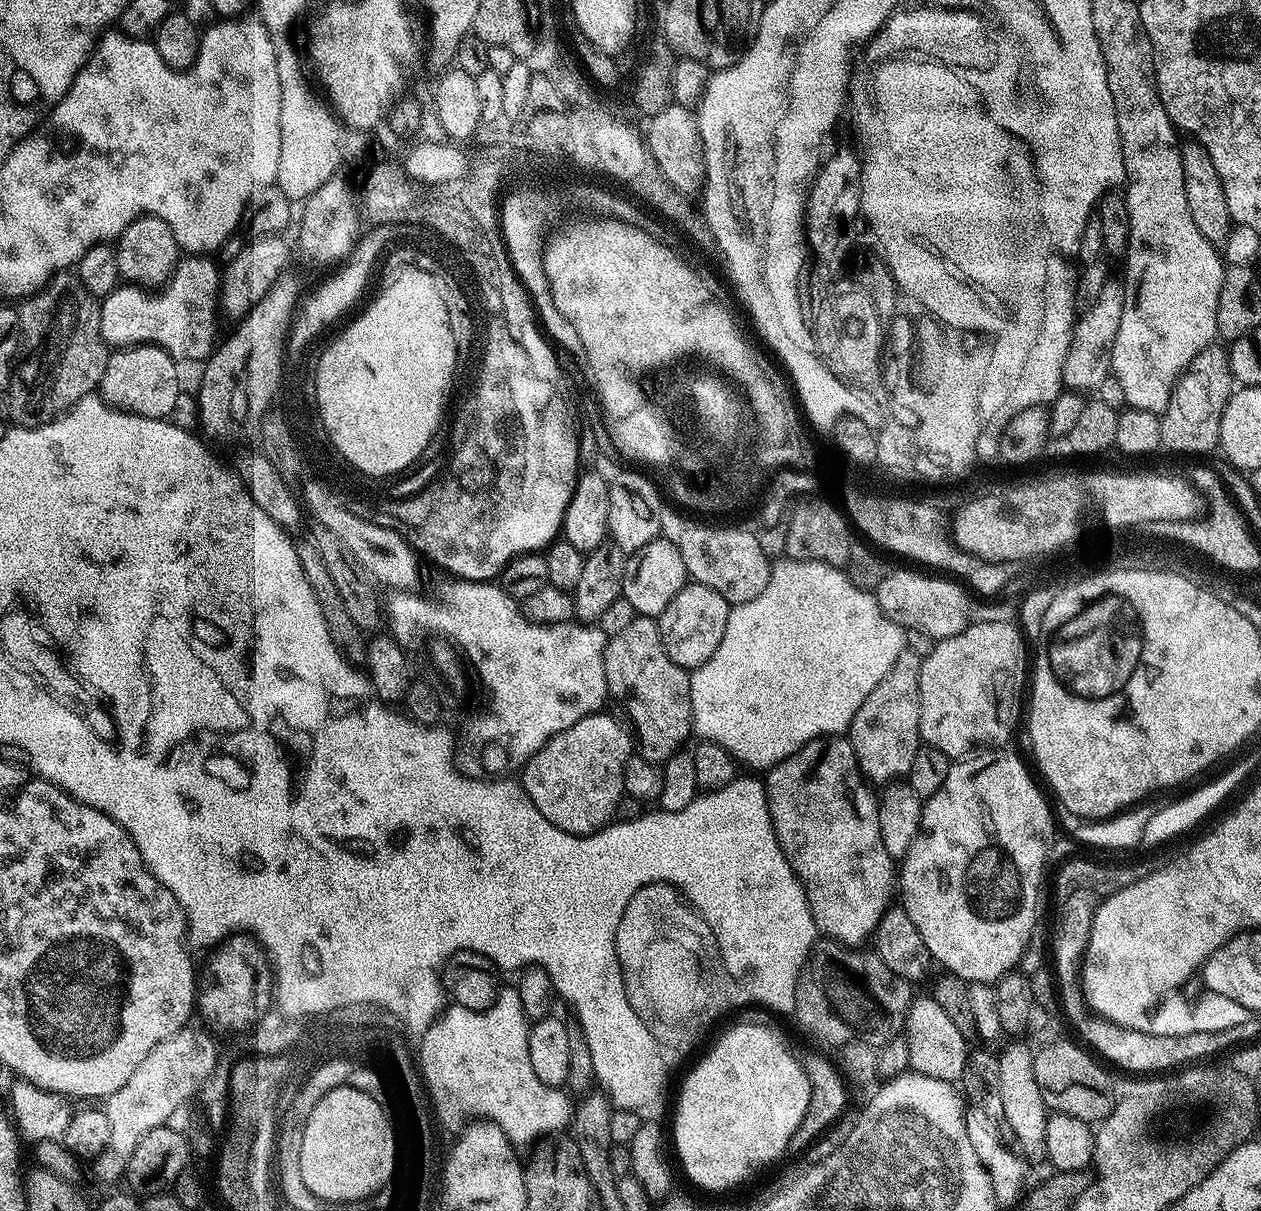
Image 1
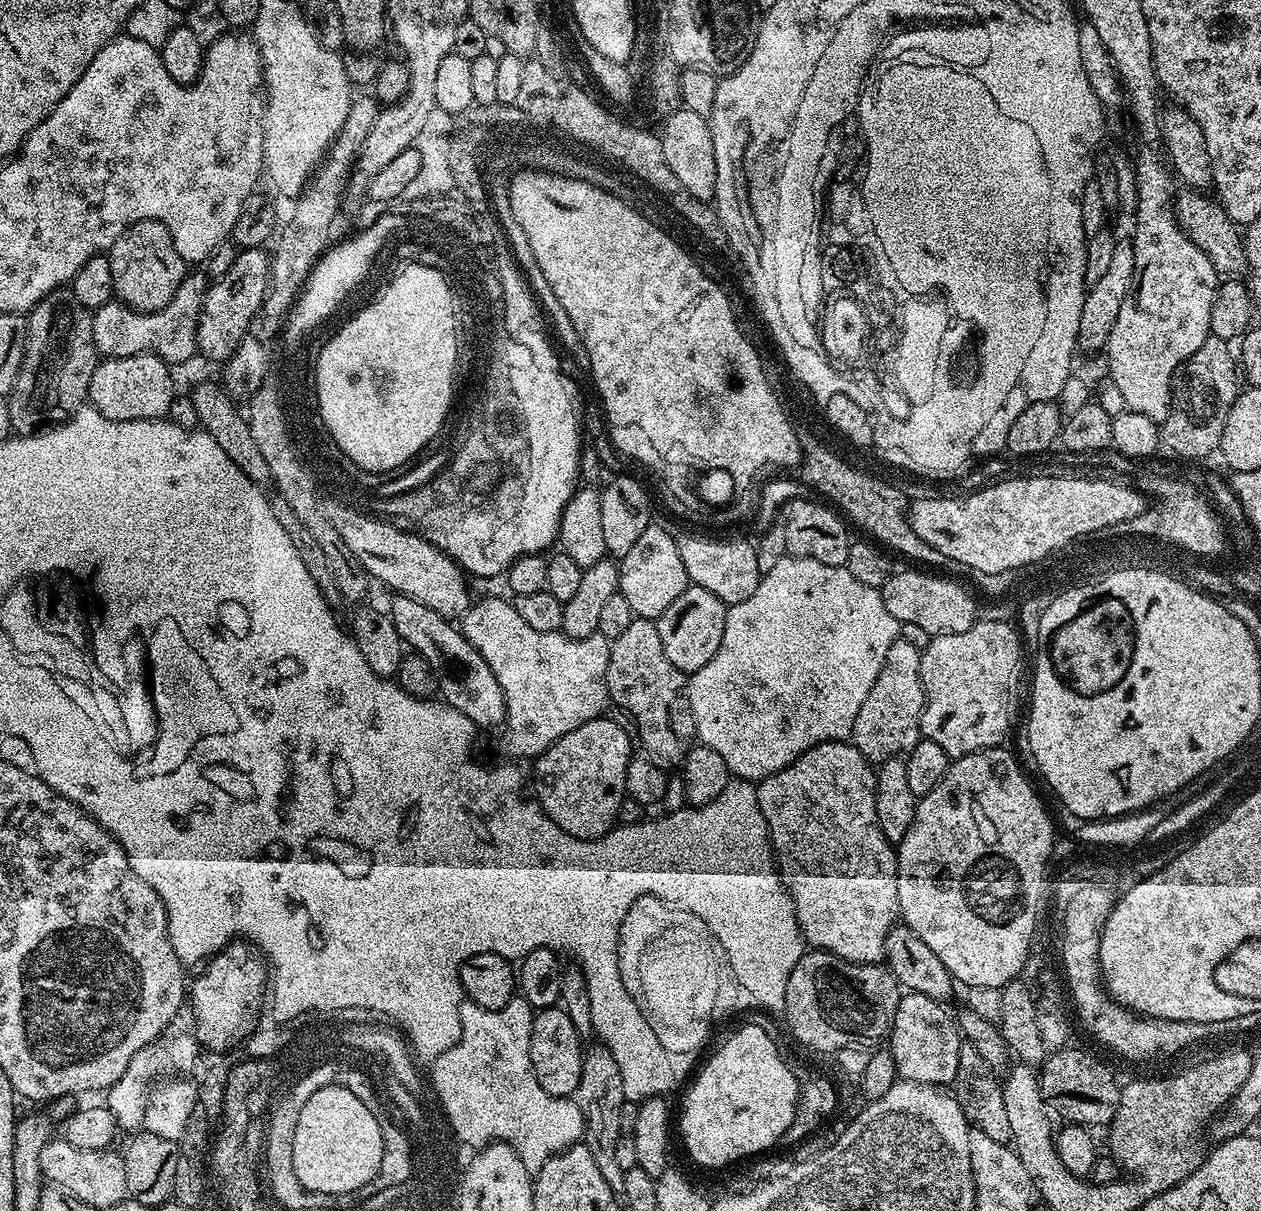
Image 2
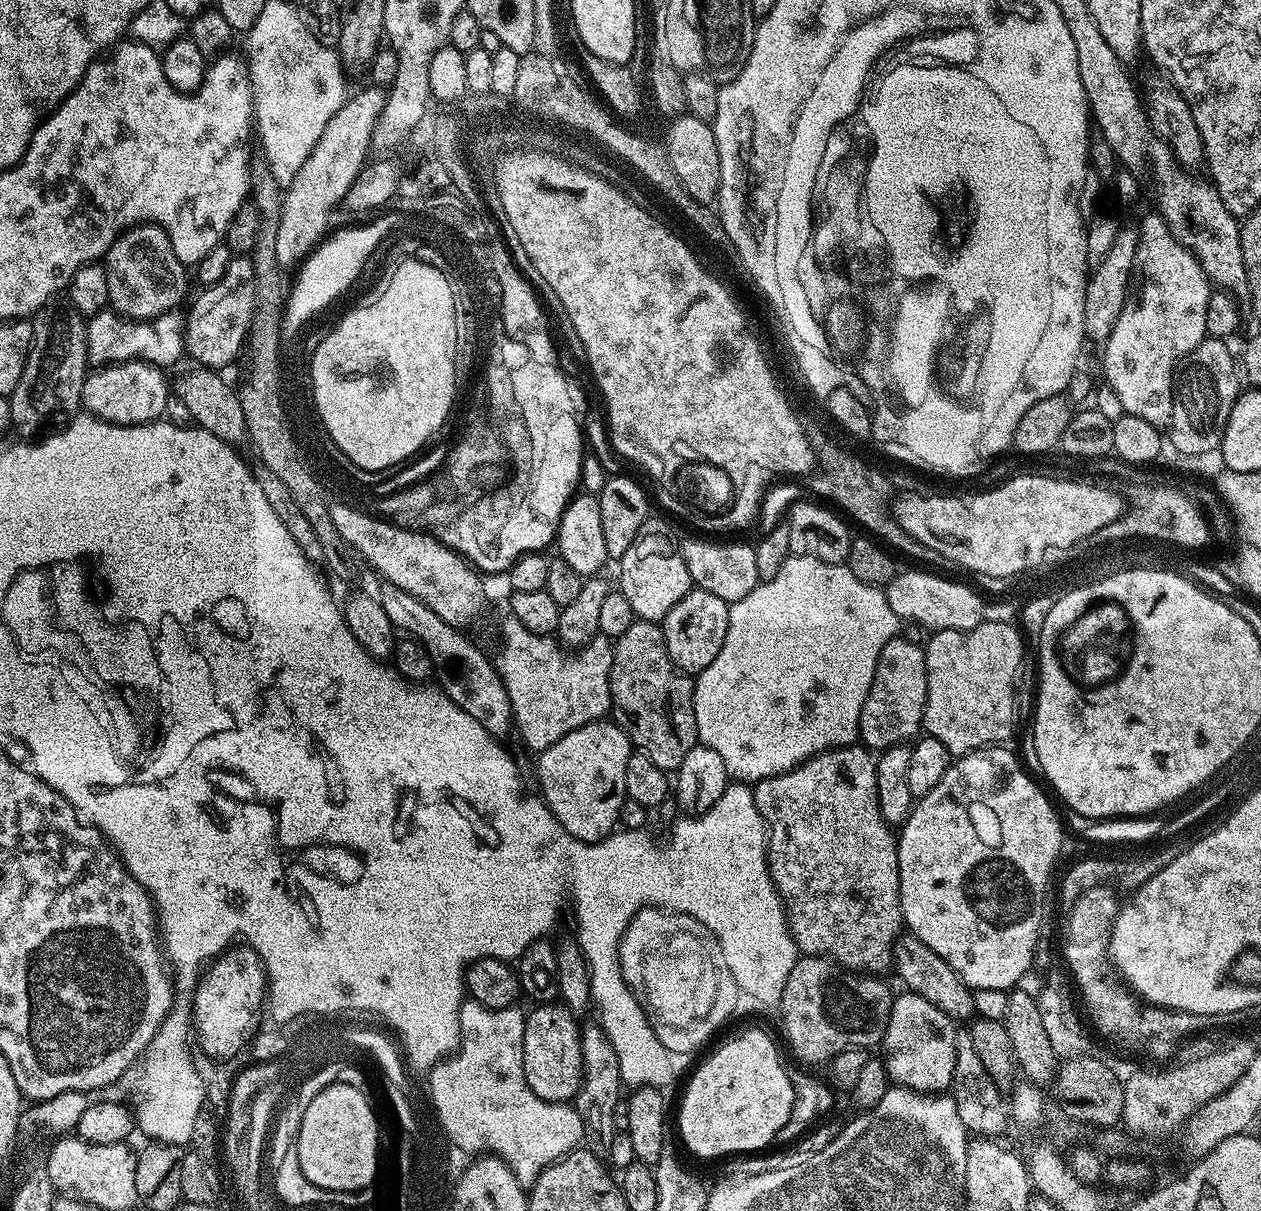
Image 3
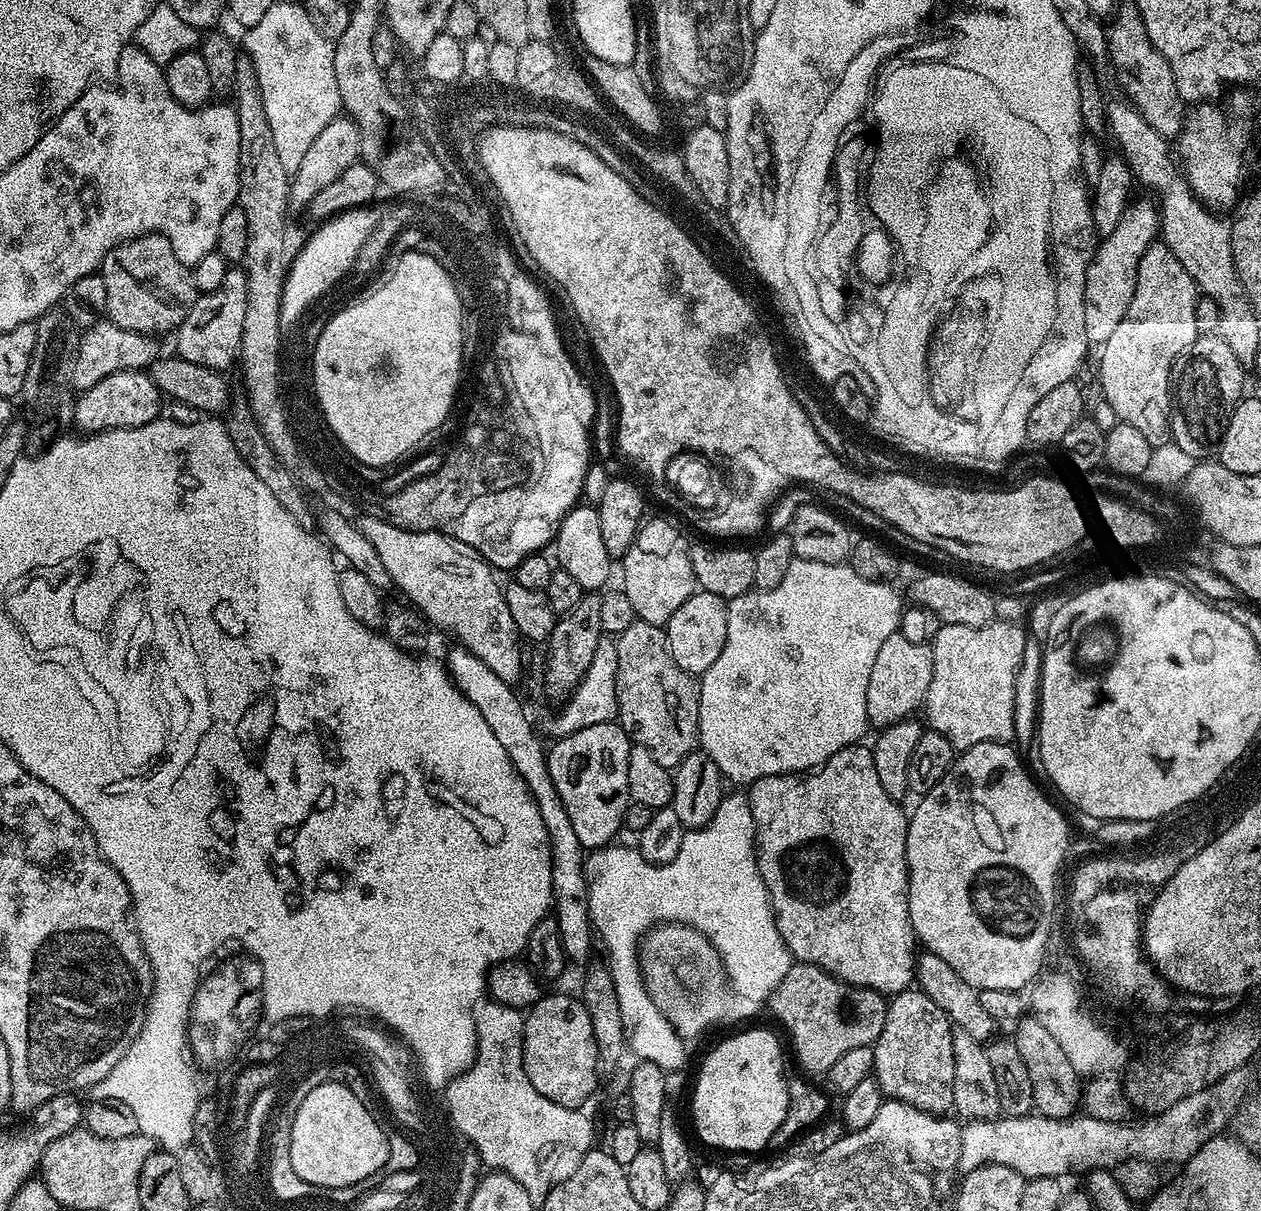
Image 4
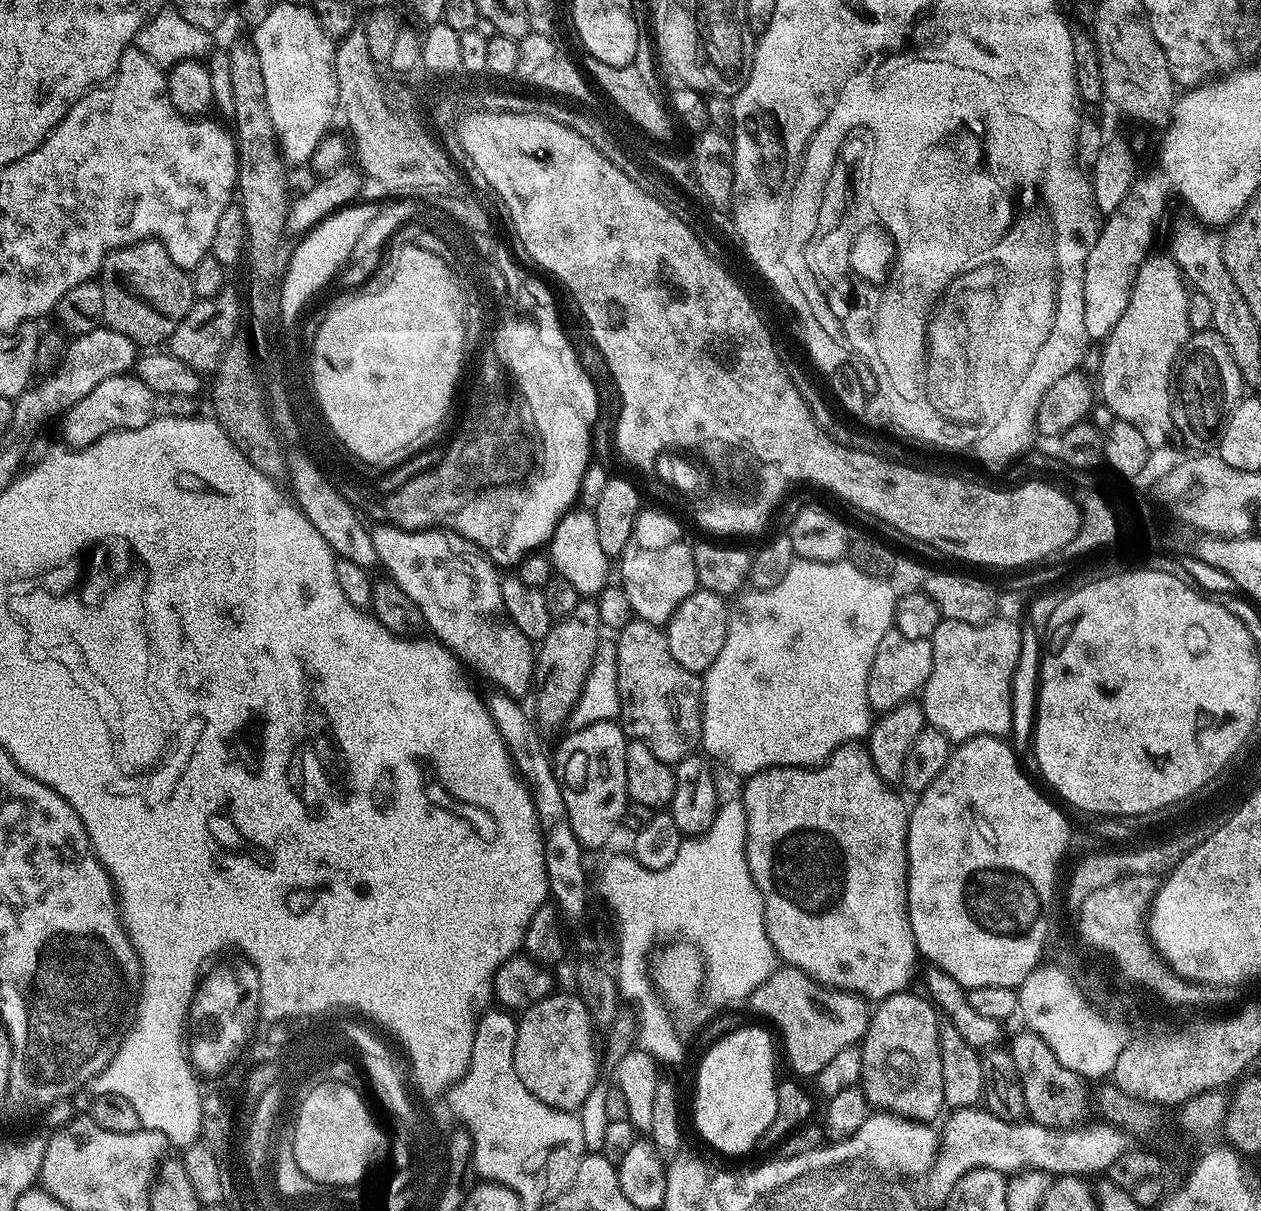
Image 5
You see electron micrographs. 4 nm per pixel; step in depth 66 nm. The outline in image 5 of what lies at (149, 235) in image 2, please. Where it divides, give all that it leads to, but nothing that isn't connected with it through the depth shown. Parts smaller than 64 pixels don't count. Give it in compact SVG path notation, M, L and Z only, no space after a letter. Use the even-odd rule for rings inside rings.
M140 240L136 244L111 252L100 267L98 283L102 290L103 323L118 334L124 334L144 350L167 342L174 330L178 330L178 322L186 318L194 303L191 275L176 265L166 246L162 246L158 240Z

